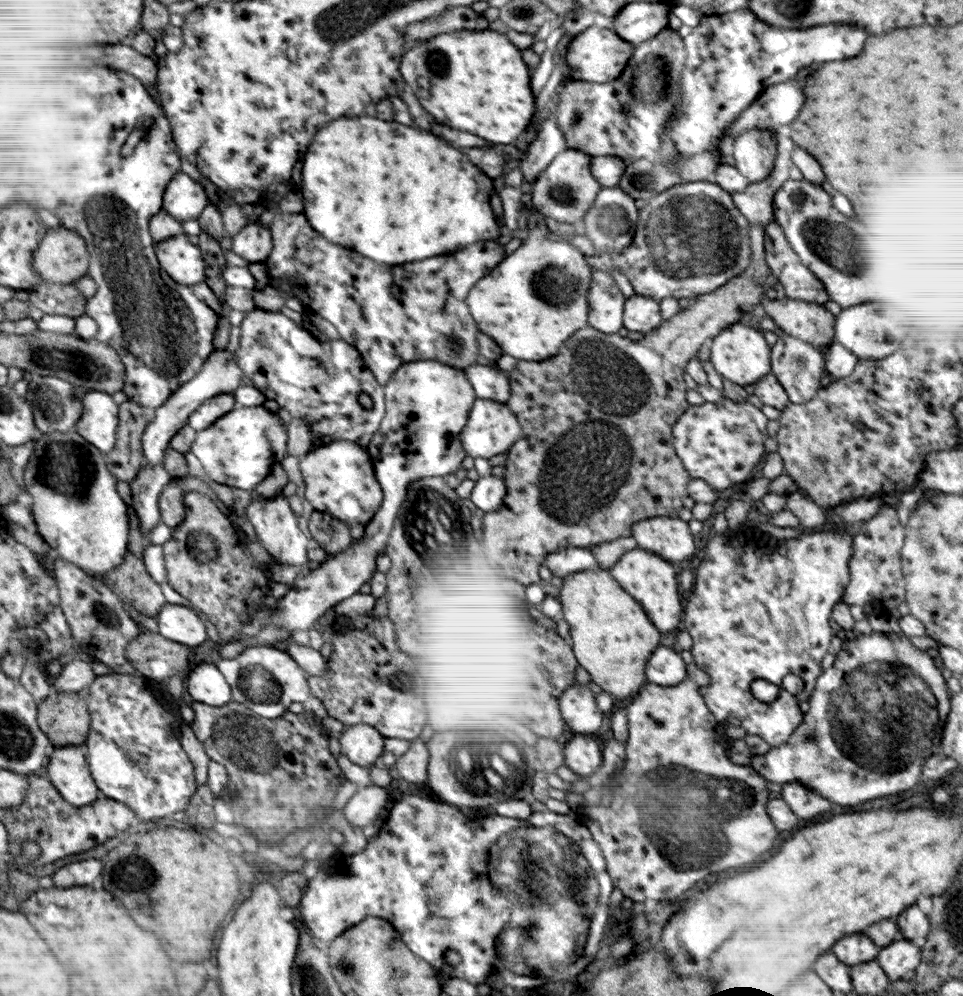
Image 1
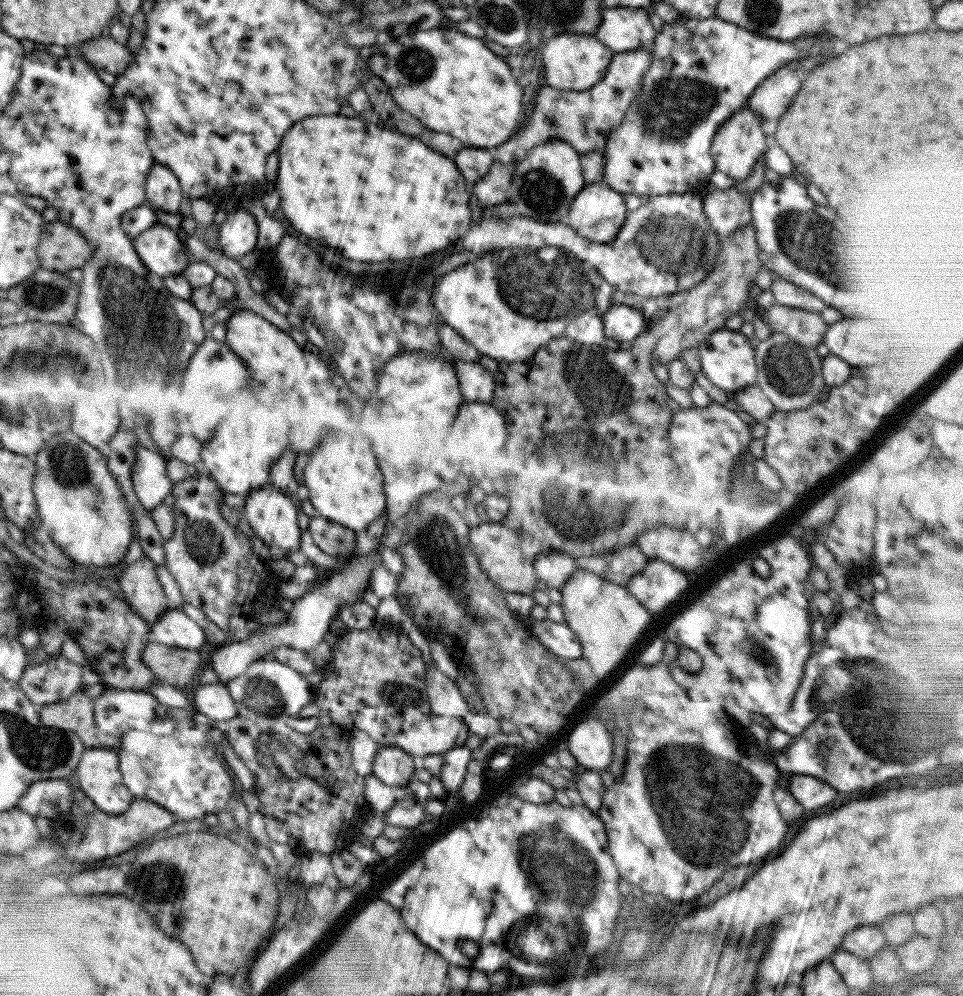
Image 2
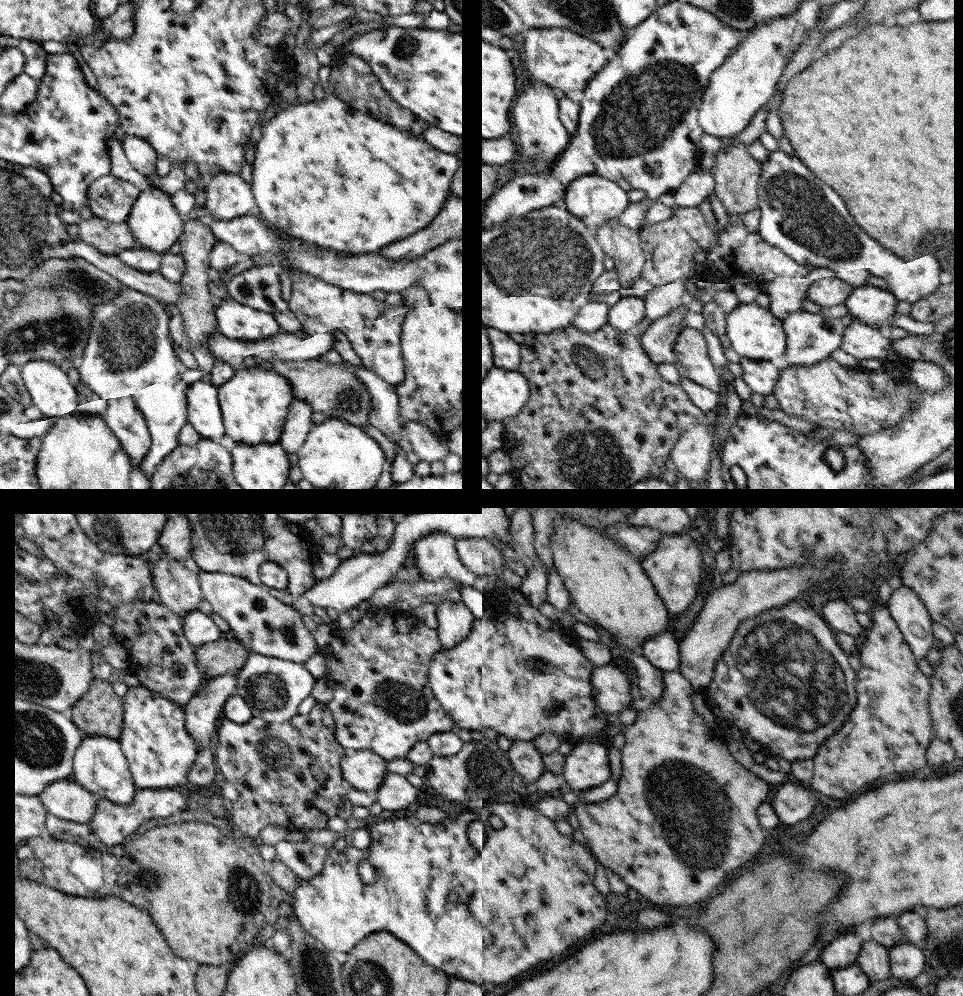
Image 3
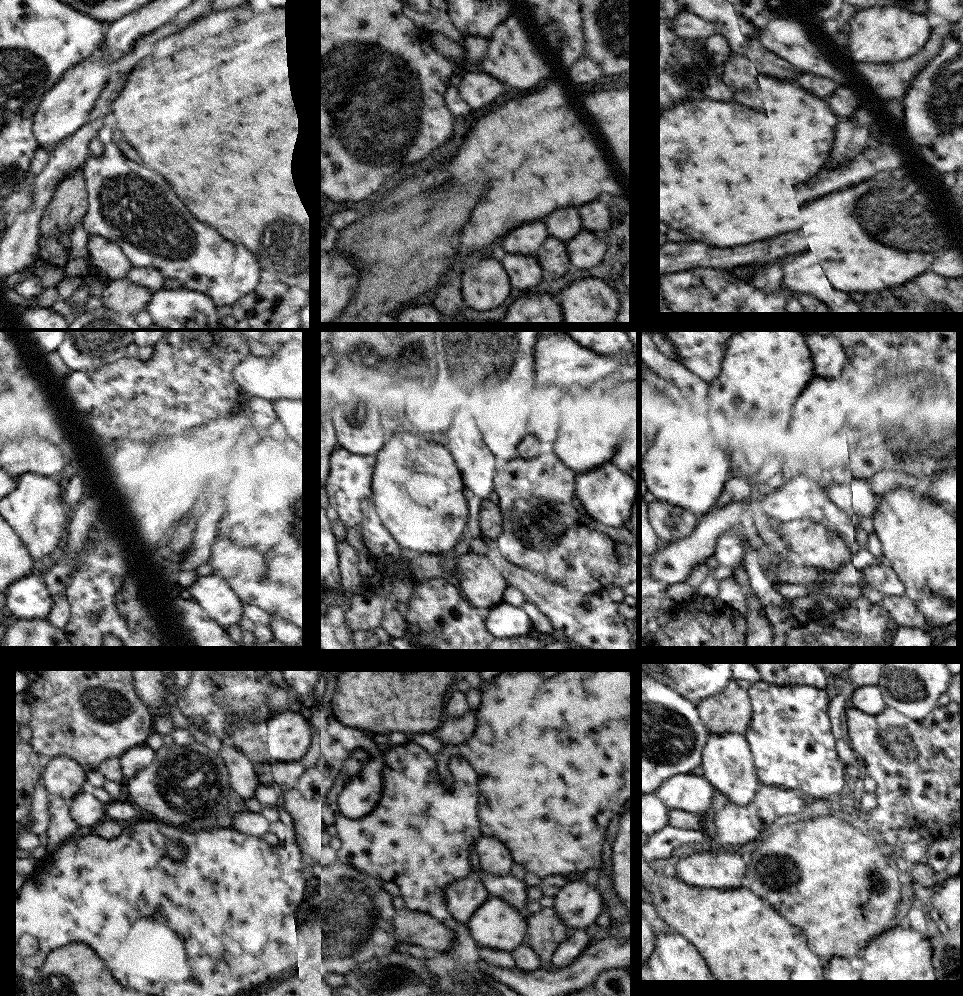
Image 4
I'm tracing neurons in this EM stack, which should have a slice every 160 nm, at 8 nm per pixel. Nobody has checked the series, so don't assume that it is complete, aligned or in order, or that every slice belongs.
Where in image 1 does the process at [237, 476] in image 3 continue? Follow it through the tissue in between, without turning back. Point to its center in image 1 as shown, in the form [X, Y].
[276, 525]

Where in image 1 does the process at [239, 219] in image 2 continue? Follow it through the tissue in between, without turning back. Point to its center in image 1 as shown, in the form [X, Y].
[254, 244]

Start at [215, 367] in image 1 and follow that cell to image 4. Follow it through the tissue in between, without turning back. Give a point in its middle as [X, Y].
[558, 359]

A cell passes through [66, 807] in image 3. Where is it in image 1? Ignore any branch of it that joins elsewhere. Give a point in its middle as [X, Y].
[0, 789]

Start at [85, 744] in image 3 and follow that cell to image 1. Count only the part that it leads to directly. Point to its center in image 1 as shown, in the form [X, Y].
[67, 771]

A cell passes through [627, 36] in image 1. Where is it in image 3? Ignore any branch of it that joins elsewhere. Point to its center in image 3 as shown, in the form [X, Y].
[633, 3]

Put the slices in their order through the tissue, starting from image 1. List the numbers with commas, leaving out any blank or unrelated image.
1, 2, 4, 3

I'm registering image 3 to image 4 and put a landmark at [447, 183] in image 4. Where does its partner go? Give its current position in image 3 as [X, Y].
[772, 895]

